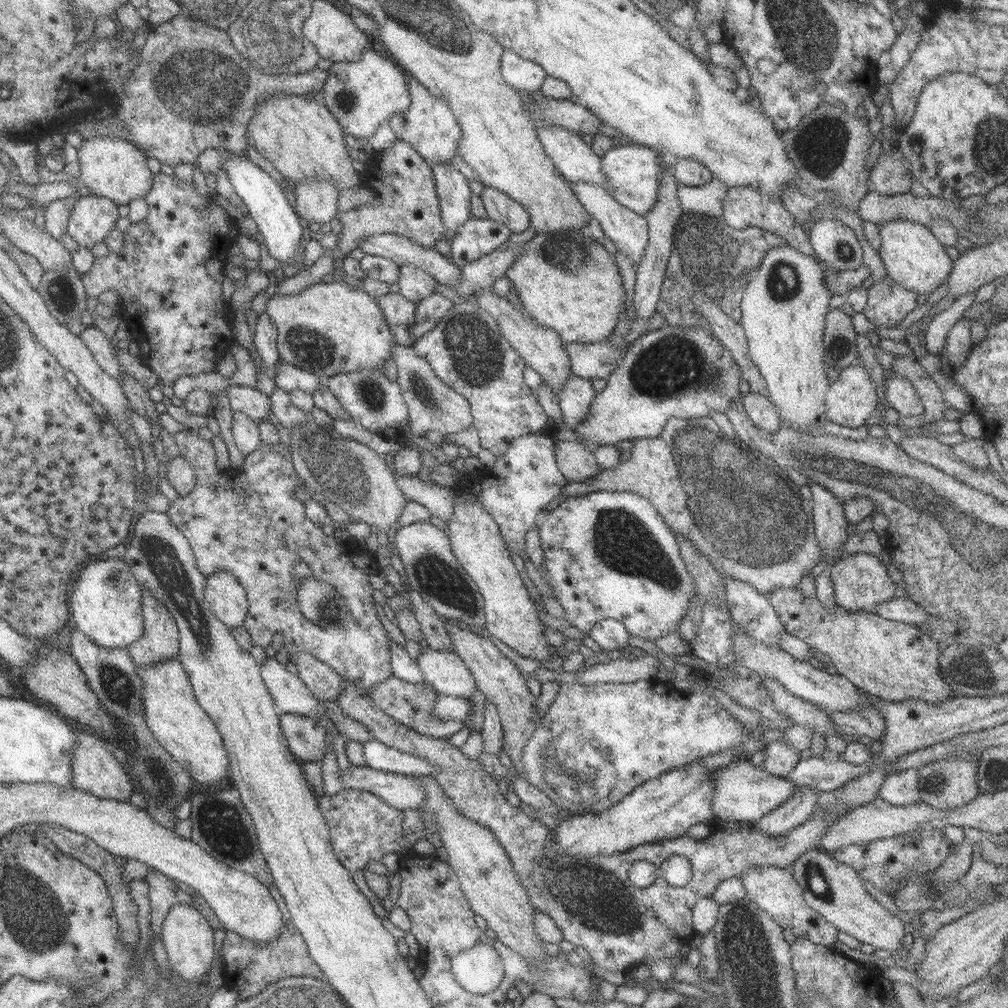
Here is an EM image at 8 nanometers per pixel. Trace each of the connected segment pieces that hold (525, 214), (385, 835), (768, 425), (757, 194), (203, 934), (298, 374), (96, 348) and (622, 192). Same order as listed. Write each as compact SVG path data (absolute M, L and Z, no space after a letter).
M484 187L481 192L487 217L506 225L511 232L524 232L529 226L529 212L514 198L496 188Z
M344 788L338 794L325 794L318 799L329 826L336 858L352 873L362 869L366 871L370 860L382 860L389 852L396 852L401 858L413 852L412 846L404 839L404 814L379 796L365 790Z
M756 391L743 394L745 411L751 421L767 433L775 433L783 427L777 408L765 397Z
M734 187L727 190L724 199L724 214L722 218L736 230L748 227L758 227L762 230L777 234L783 238L787 244L802 251L802 254L815 256L809 234L795 218L788 212L780 197L769 197L762 194L758 189L752 187Z
M176 902L164 919L161 936L173 972L186 982L202 982L214 959L214 928L209 920L196 907Z
M282 360L278 361L275 369L270 373L275 385L287 393L294 389L312 392L326 382L326 378L320 378L320 376Z
M94 325L86 326L80 332L79 337L90 349L90 352L93 354L96 362L102 367L102 370L105 370L121 382L123 367L118 362L117 357L114 357L114 349L104 332Z
M640 144L616 145L607 151L602 162L602 172L609 184L605 189L616 202L640 216L645 215L656 204L661 173L657 151Z

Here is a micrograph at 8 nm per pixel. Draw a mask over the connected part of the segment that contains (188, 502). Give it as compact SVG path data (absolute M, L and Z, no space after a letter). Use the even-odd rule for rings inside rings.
M190 430L178 432L174 438L179 446L179 456L184 457L194 468L196 486L192 493L171 502L167 515L190 543L198 570L202 574L228 571L234 573L245 588L249 610L243 627L251 636L252 644L266 649L268 645L274 644L276 636L283 634L290 660L297 652L308 652L320 659L320 662L332 667L332 670L341 674L343 678L352 681L354 686L363 692L369 692L373 686L390 678L392 676L389 653L390 635L378 619L375 603L379 595L368 581L370 574L381 574L381 568L372 552L360 546L338 544L334 536L326 536L322 527L309 520L306 516L305 504L294 498L294 491L301 488L302 484L300 484L301 479L296 475L289 447L281 442L274 446L262 443L258 450L246 455L241 467L242 472L236 478L232 478L223 471L218 471L216 451L212 442L205 441L199 434L196 435ZM295 562L296 564L305 562L313 570L312 577L336 588L340 598L344 598L344 602L348 604L348 610L356 617L357 625L360 627L358 638L352 638L356 630L345 630L345 634L336 636L328 634L326 630L306 620L298 607L296 592L298 592L297 586L308 576L301 579L292 577Z

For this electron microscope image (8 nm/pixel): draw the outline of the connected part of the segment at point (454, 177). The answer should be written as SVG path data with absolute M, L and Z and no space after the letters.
M450 163L431 165L437 193L440 199L441 215L447 232L447 240L457 235L460 226L472 218L469 180Z

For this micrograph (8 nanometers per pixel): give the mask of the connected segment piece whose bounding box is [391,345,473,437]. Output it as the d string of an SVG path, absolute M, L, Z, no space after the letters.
M399 345L393 348L391 357L396 362L396 381L401 388L406 406L409 410L409 426L417 435L423 435L428 430L438 430L446 437L462 432L473 426L473 416L469 402L459 392L451 390L432 370L431 364L416 354L413 346Z

